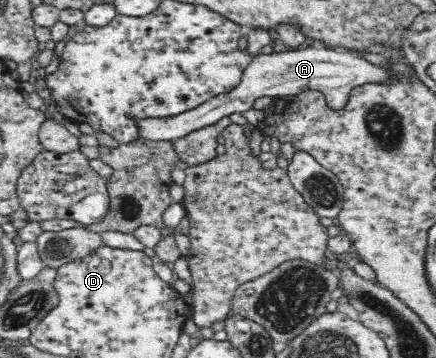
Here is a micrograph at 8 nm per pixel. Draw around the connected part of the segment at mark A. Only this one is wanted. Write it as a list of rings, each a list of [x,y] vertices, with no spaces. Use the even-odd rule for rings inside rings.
[[[320,46],[289,49],[279,47],[269,55],[257,54],[245,67],[240,84],[229,93],[219,94],[201,103],[194,110],[174,115],[170,118],[142,119],[138,123],[139,135],[151,141],[173,141],[180,139],[192,131],[203,129],[234,113],[244,113],[253,109],[253,103],[258,97],[286,97],[302,94],[307,90],[322,92],[331,109],[340,110],[347,105],[348,96],[354,87],[366,83],[388,82],[390,77],[396,77],[397,72],[372,65],[348,53],[346,49],[328,49]]]

